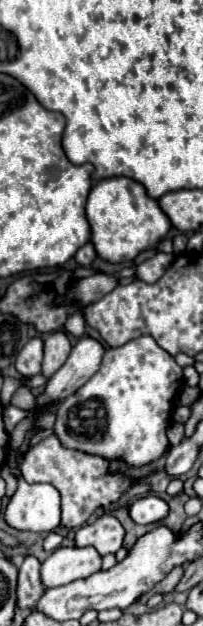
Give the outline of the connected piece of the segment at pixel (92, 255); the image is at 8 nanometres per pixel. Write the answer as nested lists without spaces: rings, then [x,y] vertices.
[[[87,242],[85,246],[81,246],[81,248],[77,250],[77,254],[75,254],[75,260],[77,260],[77,264],[81,264],[81,266],[89,266],[95,258],[97,258],[97,252],[95,252],[95,246],[93,246],[91,242]]]

